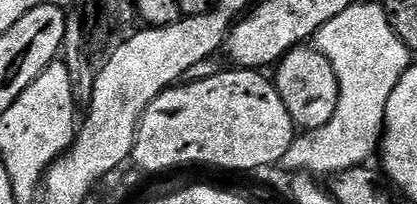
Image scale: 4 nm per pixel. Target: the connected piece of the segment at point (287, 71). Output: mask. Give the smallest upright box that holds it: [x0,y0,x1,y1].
[274,45,338,131]

